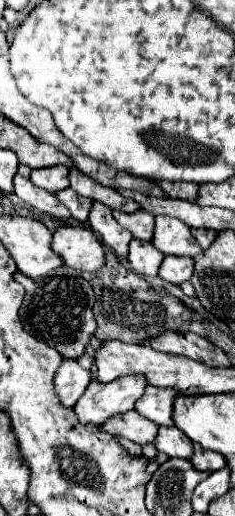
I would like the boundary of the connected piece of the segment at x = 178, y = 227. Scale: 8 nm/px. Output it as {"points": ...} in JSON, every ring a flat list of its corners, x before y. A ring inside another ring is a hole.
{"points":[[157,216,155,218,155,234,151,238,151,244,167,254,173,256,197,256,201,252,199,244,195,244,195,238,191,236,187,224,181,220,175,220,171,216]]}

